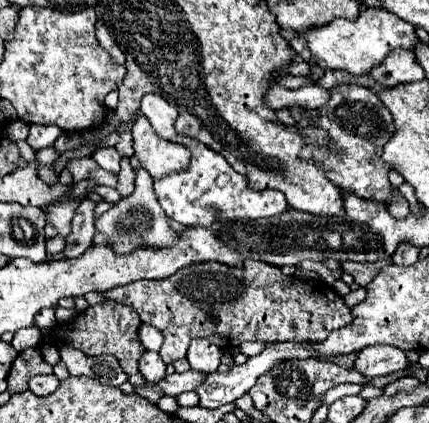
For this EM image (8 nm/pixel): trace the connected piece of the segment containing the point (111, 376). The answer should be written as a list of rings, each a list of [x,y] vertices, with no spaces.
[[[59,344],[59,354],[71,376],[89,376],[109,386],[121,386],[127,380],[127,374],[121,370],[115,356],[85,356],[79,348],[71,348],[69,344]]]

